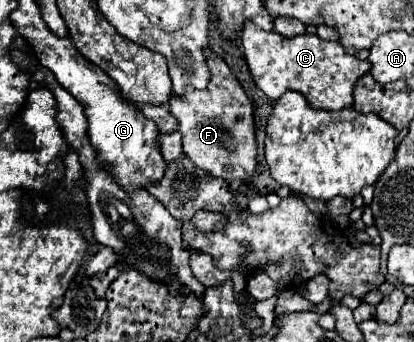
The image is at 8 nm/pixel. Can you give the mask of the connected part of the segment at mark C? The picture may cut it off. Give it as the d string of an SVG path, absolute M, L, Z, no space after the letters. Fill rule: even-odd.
M250 21L244 25L242 45L244 45L244 59L246 59L248 67L250 67L250 75L252 75L254 83L272 101L280 99L286 91L298 91L298 93L302 93L306 97L306 101L314 109L324 109L324 111L348 109L348 107L352 107L352 99L354 99L352 97L352 91L354 91L354 85L358 83L360 77L364 77L370 71L370 61L360 61L354 55L348 55L334 41L324 41L318 35L308 35L308 33L286 39L286 37L278 35L276 31L264 31L262 27L258 27L258 25L250 23Z

